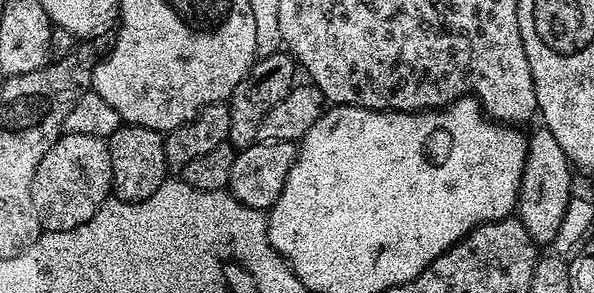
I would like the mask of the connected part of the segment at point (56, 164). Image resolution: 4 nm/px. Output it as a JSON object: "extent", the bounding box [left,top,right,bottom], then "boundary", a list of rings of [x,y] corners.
{"extent":[30,133,113,233],"boundary":[[[63,133],[34,172],[30,198],[43,231],[58,233],[88,222],[111,195],[113,166],[103,137]]]}

